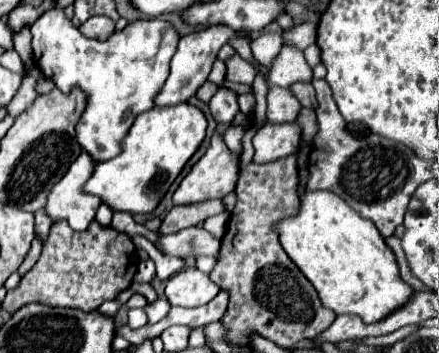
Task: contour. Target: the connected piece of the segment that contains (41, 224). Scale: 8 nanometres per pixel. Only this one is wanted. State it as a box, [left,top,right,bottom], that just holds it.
[35,209,52,242]

